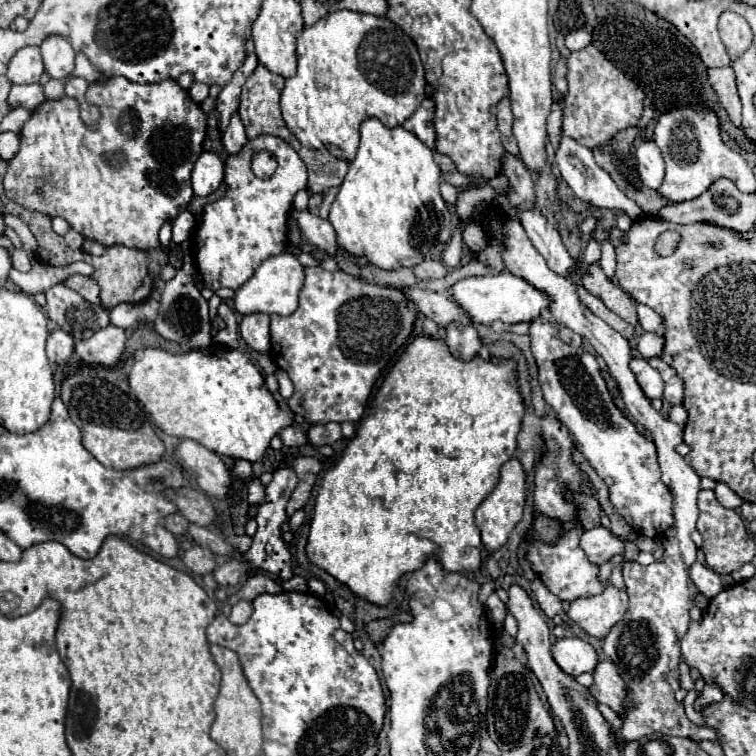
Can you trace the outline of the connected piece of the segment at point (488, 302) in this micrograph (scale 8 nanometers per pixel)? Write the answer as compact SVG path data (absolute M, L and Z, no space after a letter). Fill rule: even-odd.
M499 273L499 275L485 275L485 277L469 277L461 279L453 285L453 299L467 311L467 315L475 323L491 325L493 321L503 323L521 323L521 321L535 321L543 309L551 307L551 299L547 293L535 289L525 279L513 273Z

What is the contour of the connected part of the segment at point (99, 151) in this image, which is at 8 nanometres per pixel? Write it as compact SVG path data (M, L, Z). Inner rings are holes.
M111 77L105 81L95 81L89 85L85 99L89 105L99 107L99 123L97 129L91 129L83 117L81 117L81 105L71 99L71 97L63 97L63 99L47 99L43 101L33 113L31 119L25 123L25 127L21 129L21 147L17 151L17 155L9 161L7 167L7 175L3 179L3 189L5 195L9 199L13 199L15 203L23 205L25 209L33 209L33 211L41 211L49 217L63 217L71 229L75 229L77 233L81 233L87 239L95 239L105 247L111 245L123 245L123 247L135 247L141 251L151 251L151 249L159 249L159 239L157 233L161 229L161 225L165 221L173 221L181 211L187 209L193 191L191 191L191 169L195 165L195 161L199 159L201 151L203 151L203 139L205 139L205 129L207 129L207 113L201 109L199 103L195 103L189 93L185 89L179 87L179 83L175 79L165 79L161 83L153 83L153 85L139 85L139 83L129 83L127 79L121 77Z

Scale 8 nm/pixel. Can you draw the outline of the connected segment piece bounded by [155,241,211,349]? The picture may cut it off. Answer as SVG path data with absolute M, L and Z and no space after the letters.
M185 241L183 245L185 251L185 263L183 267L177 271L177 275L167 281L163 295L161 295L161 309L159 309L159 317L155 321L155 329L159 335L163 335L165 339L177 341L177 343L185 343L193 349L205 349L211 345L211 323L209 323L209 305L207 299L203 299L203 295L199 293L199 289L195 287L191 273L193 273L193 255L191 255L191 245L189 241Z

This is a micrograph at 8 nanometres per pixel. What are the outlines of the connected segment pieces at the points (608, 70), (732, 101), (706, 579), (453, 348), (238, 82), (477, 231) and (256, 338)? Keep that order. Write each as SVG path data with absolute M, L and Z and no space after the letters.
M590 44L577 53L571 53L567 59L567 67L569 91L565 97L563 115L563 131L567 137L589 149L597 149L605 143L611 143L619 131L639 123L645 99L643 89L637 81L628 79L597 47Z
M723 67L723 69L709 69L709 83L713 85L713 89L719 95L721 105L725 107L725 111L729 113L729 119L735 127L741 127L741 101L737 95L737 87L735 87L735 75L733 69Z
M695 561L695 563L691 565L689 577L691 577L691 581L695 583L695 587L699 589L699 593L703 593L703 595L709 597L709 599L723 589L723 585L721 585L721 575L717 575L713 569L701 565L699 561Z
M453 321L447 327L447 345L449 351L457 357L457 359L471 359L479 353L481 349L481 339L479 333L473 325L465 325L461 321Z
M247 55L245 61L241 63L241 67L233 73L231 81L229 81L229 83L223 87L223 91L219 93L219 97L217 97L217 111L219 111L219 115L221 115L221 123L219 123L221 131L227 127L231 115L237 111L241 87L243 87L243 83L245 83L245 79L253 73L255 67L257 67L257 57L255 57L255 55Z
M471 221L471 223L465 227L465 231L463 231L463 241L465 241L465 245L467 245L471 251L479 251L479 249L483 247L485 235L483 235L481 225L479 225L477 221Z
M265 313L243 315L239 323L239 331L251 349L259 353L267 353L267 349L271 347L269 345L269 315Z

